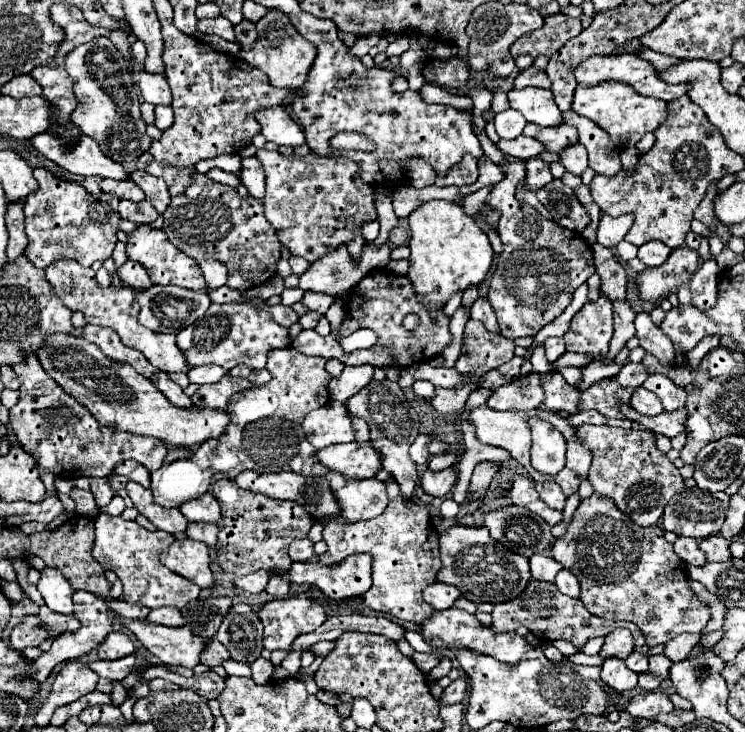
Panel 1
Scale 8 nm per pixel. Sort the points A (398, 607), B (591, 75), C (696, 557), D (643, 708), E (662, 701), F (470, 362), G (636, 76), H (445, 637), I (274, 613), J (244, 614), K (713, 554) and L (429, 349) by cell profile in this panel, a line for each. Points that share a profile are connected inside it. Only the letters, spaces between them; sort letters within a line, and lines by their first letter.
A
B G
C
D E
F
H
I
J
K
L

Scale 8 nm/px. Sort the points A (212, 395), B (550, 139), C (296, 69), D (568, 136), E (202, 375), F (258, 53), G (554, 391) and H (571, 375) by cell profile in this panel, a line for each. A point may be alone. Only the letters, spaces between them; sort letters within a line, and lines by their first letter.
A
B D
C F
E
G
H

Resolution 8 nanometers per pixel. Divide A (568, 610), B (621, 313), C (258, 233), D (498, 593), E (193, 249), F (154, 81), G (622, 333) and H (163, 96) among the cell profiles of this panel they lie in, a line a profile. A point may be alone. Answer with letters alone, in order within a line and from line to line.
A
B G
C E
D
F H

